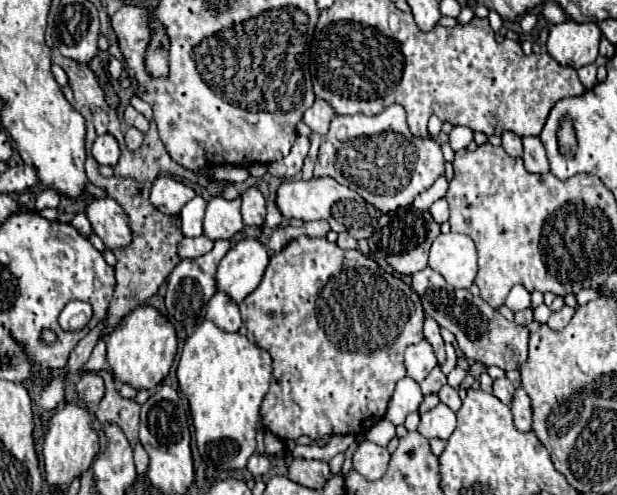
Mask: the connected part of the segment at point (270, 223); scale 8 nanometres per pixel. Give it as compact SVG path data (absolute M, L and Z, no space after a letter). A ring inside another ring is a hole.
M270 198L267 201L267 212L265 217L265 226L272 227L272 229L276 229L280 223L284 221L284 217L280 215L280 211L278 211L278 207L276 207L276 203Z

